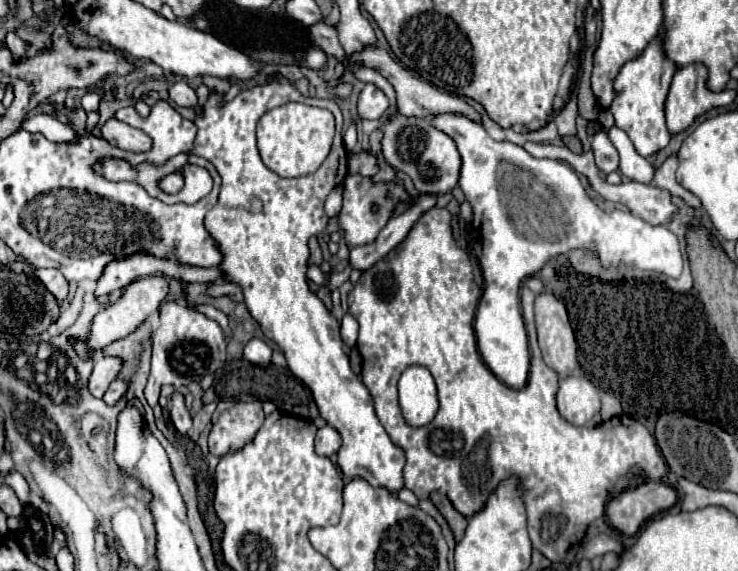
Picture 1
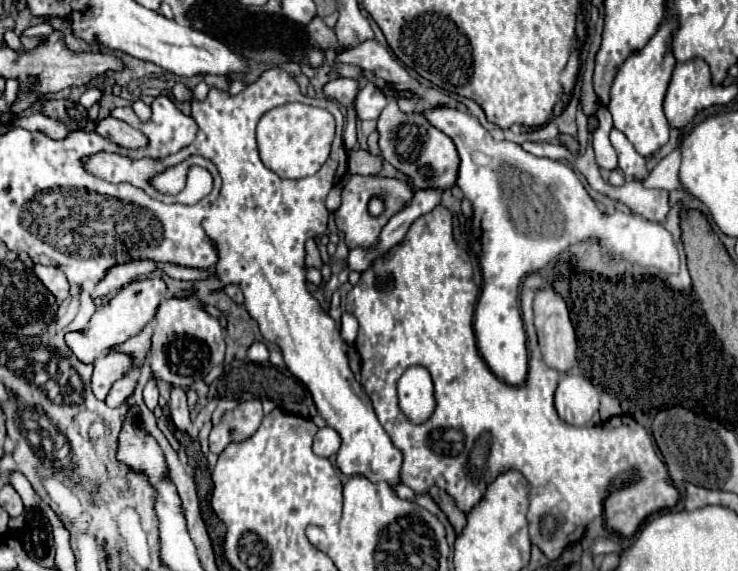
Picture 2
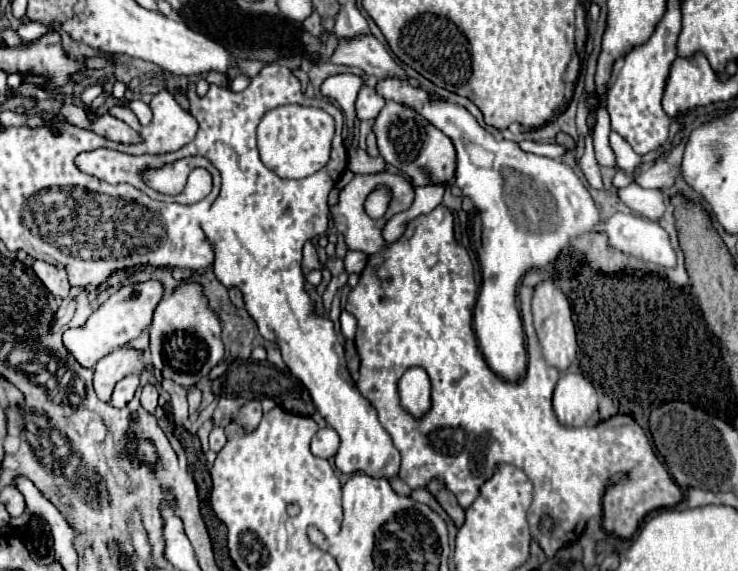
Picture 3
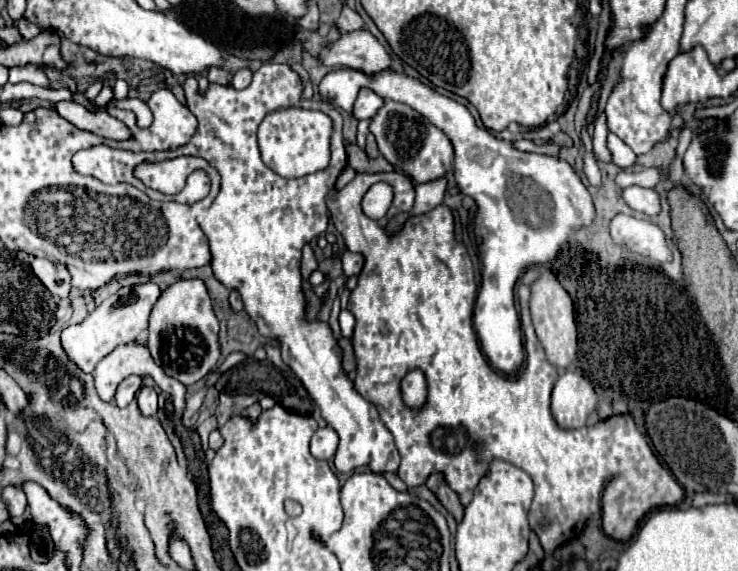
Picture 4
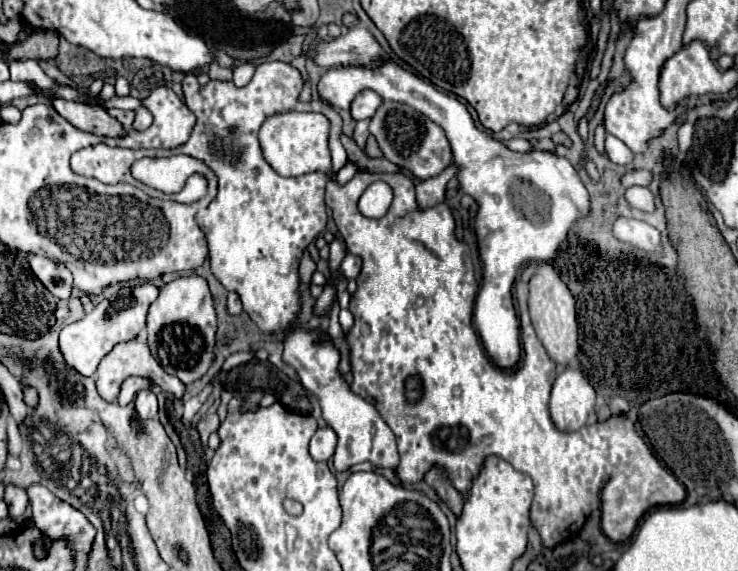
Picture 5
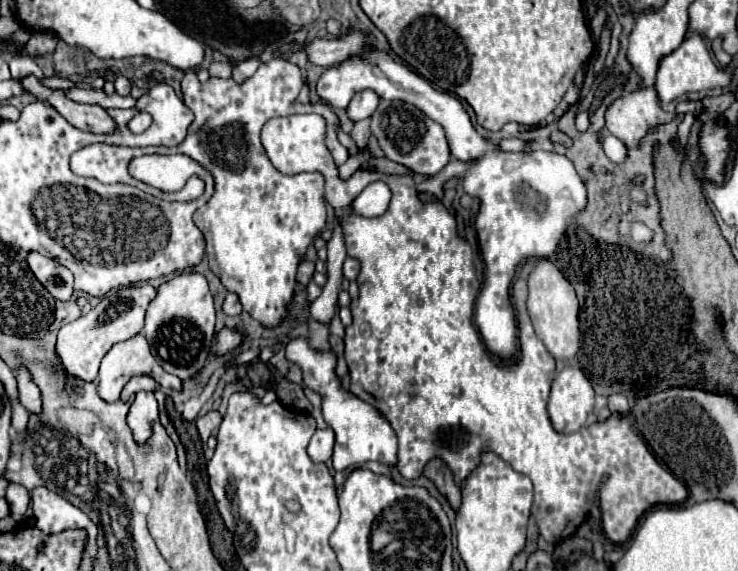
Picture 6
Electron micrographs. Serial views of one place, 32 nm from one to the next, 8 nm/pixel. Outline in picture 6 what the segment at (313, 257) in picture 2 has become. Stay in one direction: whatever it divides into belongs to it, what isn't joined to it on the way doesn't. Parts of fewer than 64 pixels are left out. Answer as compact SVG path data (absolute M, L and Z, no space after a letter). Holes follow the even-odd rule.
M302 260L300 266L298 266L298 282L306 286L306 284L310 282L312 274L314 274L314 262L310 262L310 260Z

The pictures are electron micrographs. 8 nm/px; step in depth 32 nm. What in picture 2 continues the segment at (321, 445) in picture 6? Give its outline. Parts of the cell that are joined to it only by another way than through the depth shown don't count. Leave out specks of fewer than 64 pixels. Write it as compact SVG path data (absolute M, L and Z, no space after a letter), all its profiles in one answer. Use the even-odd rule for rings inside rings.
M330 426L320 428L318 434L316 434L316 438L314 438L314 454L328 458L328 456L336 454L338 448L340 448L340 436L338 436L338 432L334 428L330 428Z

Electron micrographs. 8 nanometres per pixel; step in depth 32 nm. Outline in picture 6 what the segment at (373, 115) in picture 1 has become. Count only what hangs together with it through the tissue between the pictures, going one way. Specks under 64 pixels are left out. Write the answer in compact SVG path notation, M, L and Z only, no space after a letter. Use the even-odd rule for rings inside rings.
M362 90L352 98L352 102L348 106L348 116L354 122L370 118L374 114L374 110L378 108L378 104L380 104L380 96L376 96L376 92Z

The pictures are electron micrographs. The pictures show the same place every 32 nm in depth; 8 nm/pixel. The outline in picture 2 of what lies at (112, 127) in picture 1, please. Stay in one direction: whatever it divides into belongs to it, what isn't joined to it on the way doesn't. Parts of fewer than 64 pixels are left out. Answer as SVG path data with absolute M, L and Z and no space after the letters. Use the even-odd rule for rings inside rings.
M112 116L100 120L96 126L96 132L102 138L108 138L110 142L114 142L122 148L144 148L144 146L148 146L148 138L140 130L136 130L136 128L128 126L126 122L116 120Z

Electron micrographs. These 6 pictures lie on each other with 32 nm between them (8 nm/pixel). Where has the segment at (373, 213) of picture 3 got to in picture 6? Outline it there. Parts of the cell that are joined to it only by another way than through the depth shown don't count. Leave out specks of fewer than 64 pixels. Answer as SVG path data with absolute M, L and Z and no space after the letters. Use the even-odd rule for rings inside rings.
M372 182L370 186L364 188L364 192L354 200L352 208L354 214L366 216L366 218L376 218L382 216L390 204L392 192L384 182Z

